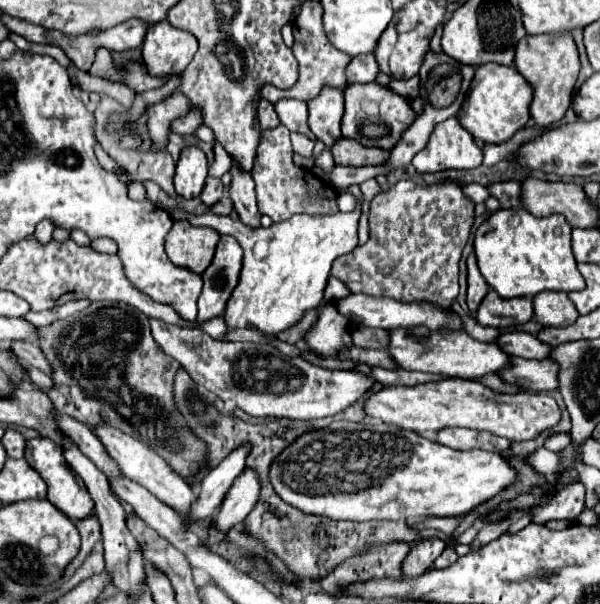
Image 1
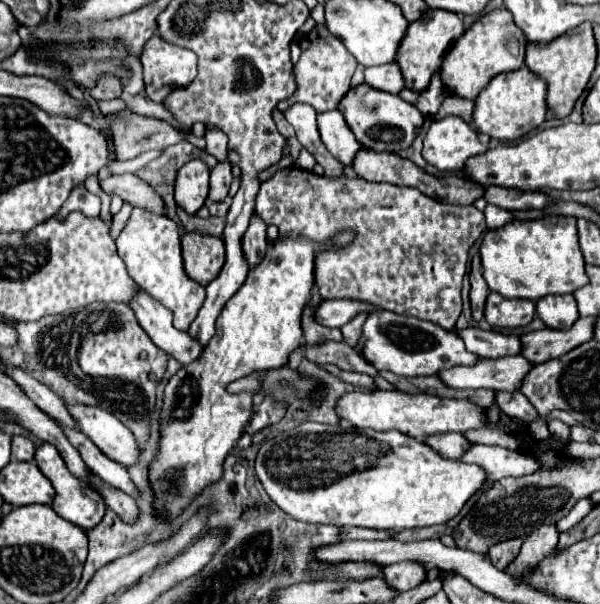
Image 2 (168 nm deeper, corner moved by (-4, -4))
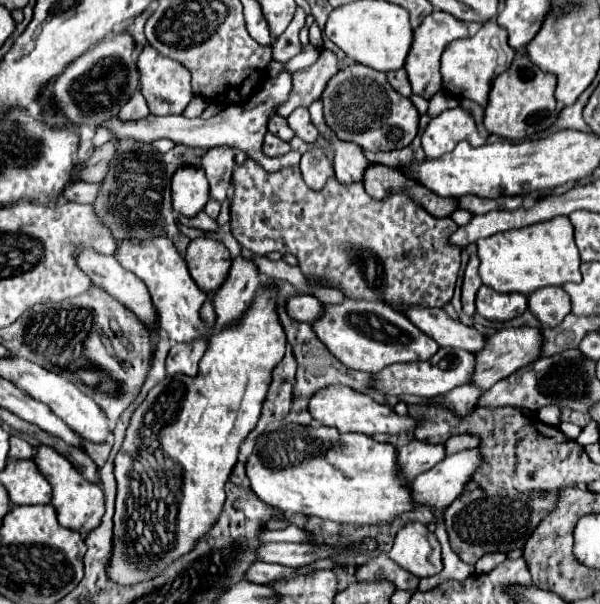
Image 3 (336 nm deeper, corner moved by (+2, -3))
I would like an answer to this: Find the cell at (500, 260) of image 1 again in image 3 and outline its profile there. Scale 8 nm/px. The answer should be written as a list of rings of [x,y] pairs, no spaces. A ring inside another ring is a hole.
[[[554,217],[550,221],[542,221],[522,229],[510,229],[504,233],[496,233],[492,237],[478,241],[478,257],[480,257],[480,277],[482,283],[492,287],[498,293],[524,293],[546,287],[546,285],[564,285],[568,281],[580,281],[580,253],[574,243],[574,229],[568,217]]]

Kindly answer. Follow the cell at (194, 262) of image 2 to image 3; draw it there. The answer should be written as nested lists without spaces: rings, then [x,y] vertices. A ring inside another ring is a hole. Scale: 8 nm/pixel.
[[[194,239],[186,253],[192,279],[204,293],[214,293],[228,277],[232,257],[228,249],[214,239]]]

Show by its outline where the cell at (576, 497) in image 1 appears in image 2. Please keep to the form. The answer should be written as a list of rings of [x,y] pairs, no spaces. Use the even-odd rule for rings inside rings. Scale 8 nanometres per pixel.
[[[546,524],[534,532],[530,532],[522,544],[522,550],[518,554],[518,558],[506,568],[506,572],[518,574],[518,572],[526,572],[532,566],[536,566],[544,556],[548,556],[548,552],[552,552],[556,548],[558,542],[558,530],[556,524]]]

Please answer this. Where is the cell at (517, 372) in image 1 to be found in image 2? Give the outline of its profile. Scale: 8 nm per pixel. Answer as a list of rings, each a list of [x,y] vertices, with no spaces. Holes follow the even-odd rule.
[[[506,356],[496,360],[480,360],[472,368],[452,368],[438,376],[452,388],[490,388],[494,392],[520,392],[524,378],[532,370],[532,362],[524,356]]]

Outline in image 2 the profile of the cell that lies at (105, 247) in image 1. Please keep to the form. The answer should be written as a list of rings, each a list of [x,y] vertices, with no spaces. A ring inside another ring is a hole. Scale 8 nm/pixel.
[[[124,203],[121,210],[115,216],[113,216],[112,226],[110,229],[110,235],[114,240],[117,239],[120,232],[126,225],[126,222],[128,221],[128,218],[130,217],[132,209],[133,207],[130,204]]]

